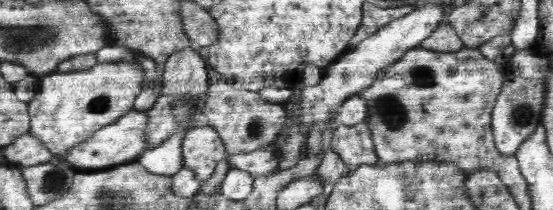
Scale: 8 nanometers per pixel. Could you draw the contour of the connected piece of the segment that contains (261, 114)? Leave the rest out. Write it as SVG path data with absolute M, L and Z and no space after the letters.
M208 64L209 86L208 101L201 109L209 126L219 132L228 155L251 153L257 149L270 149L286 125L287 111L283 104L263 100L258 92L236 89L225 81Z

